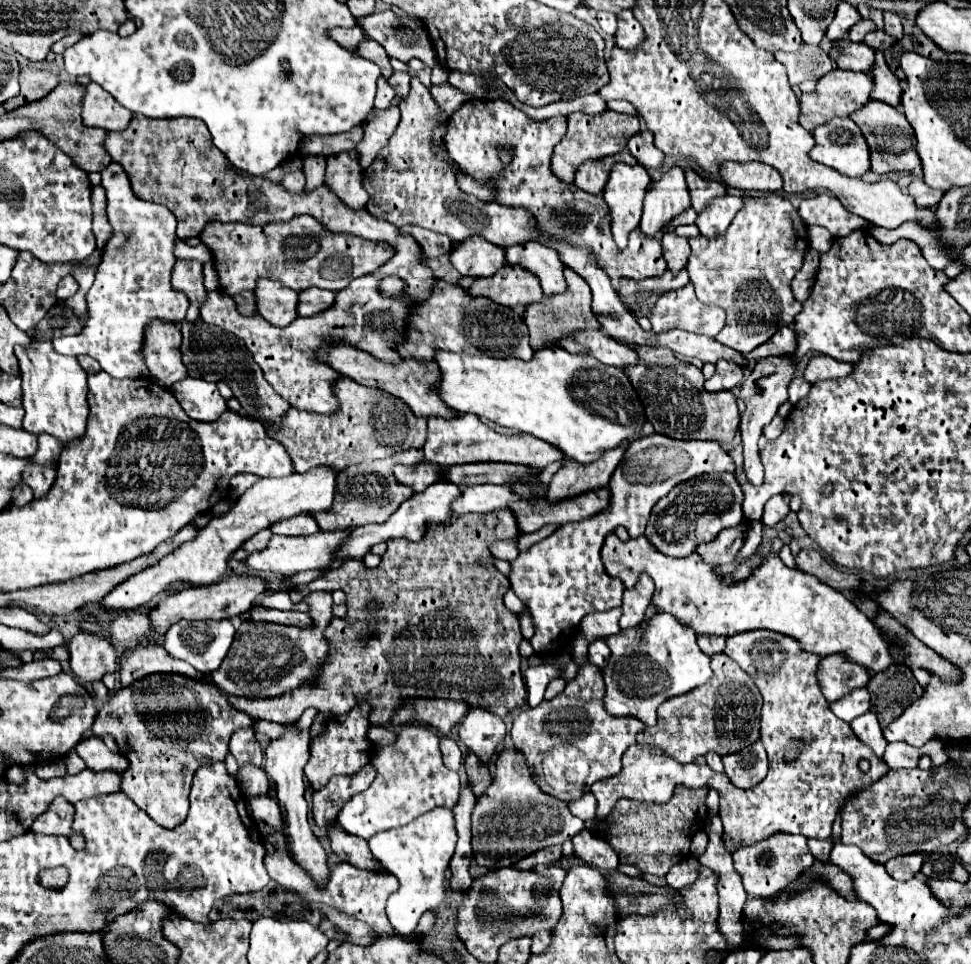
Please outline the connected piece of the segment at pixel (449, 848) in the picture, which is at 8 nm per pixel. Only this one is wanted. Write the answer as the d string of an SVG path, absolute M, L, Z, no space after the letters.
M432 809L420 819L392 831L380 831L368 843L374 857L386 867L398 881L400 887L388 899L388 919L396 931L402 935L412 935L416 923L424 911L430 911L446 901L446 869L456 849L456 829L454 815L450 809Z

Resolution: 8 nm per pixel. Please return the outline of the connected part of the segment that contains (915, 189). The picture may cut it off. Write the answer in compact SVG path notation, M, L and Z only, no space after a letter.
M914 179L908 189L910 189L910 195L916 199L918 207L928 207L928 209L936 209L942 195L944 195L942 191L936 191L936 189L928 187L922 179Z

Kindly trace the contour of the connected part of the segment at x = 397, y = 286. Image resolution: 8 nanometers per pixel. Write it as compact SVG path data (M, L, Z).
M384 277L380 283L380 291L384 297L392 297L392 299L402 299L404 297L404 283L400 277Z

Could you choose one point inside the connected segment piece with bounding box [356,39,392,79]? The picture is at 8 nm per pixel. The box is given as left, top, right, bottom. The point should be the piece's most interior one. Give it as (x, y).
(373, 51)

